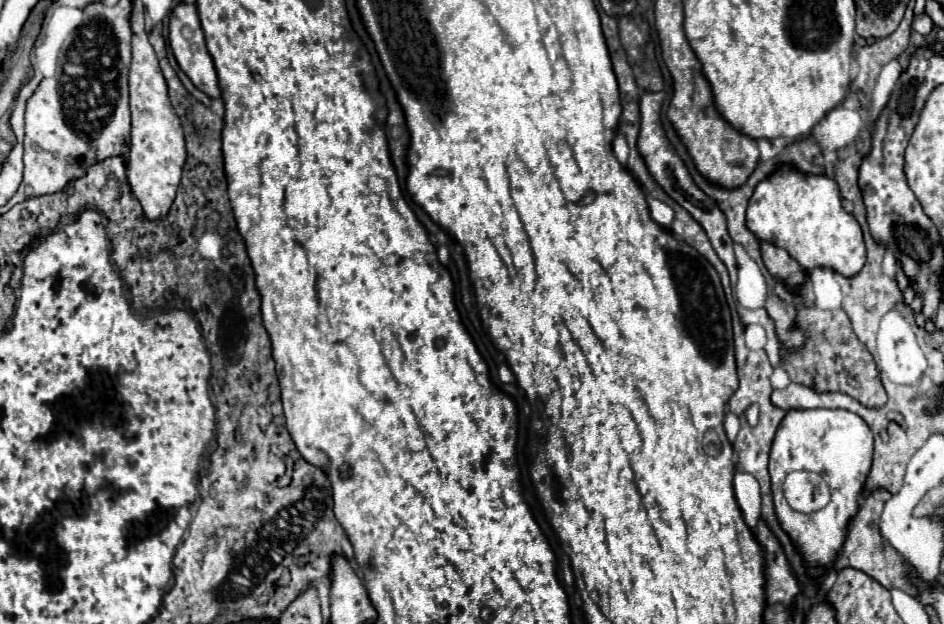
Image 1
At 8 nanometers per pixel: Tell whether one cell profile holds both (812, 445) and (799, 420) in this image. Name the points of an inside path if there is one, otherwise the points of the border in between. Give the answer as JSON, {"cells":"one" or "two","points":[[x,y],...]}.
{"cells":"one","points":[[803,434]]}

